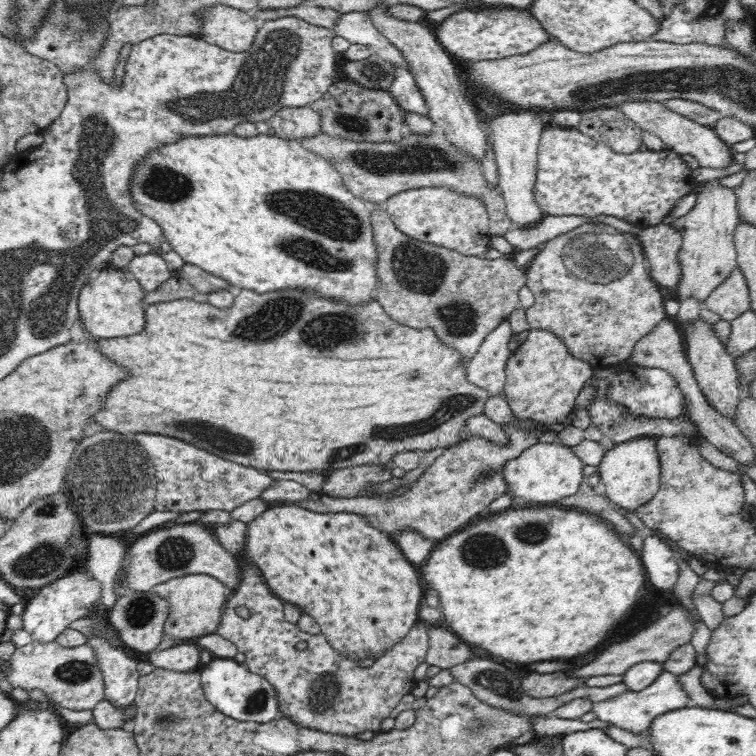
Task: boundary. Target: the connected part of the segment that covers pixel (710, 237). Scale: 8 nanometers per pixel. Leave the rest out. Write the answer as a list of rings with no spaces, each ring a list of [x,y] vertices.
[[[709,185],[703,193],[696,194],[697,202],[688,214],[672,220],[669,226],[680,234],[682,246],[677,251],[680,280],[675,286],[659,286],[664,303],[670,299],[684,302],[691,298],[705,302],[706,298],[737,270],[735,233],[739,223],[738,202],[734,191],[726,187]]]

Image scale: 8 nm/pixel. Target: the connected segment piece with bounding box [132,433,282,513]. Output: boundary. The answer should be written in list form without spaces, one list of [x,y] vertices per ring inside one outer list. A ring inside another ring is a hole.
[[[142,433],[135,434],[132,439],[146,450],[156,470],[157,507],[174,513],[209,508],[232,512],[244,502],[262,496],[264,490],[282,482],[273,478],[270,471],[226,460],[192,443],[180,442],[176,438]]]

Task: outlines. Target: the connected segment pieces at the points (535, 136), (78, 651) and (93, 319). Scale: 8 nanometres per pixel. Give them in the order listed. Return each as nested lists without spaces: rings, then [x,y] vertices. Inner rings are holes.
[[[538,109],[514,111],[487,121],[491,133],[491,148],[495,153],[499,172],[498,191],[506,204],[508,219],[516,229],[535,228],[546,217],[535,195],[539,142],[543,130],[541,113]]]
[[[55,640],[52,642],[41,643],[38,641],[31,641],[19,648],[15,648],[14,652],[9,656],[5,662],[4,678],[8,681],[10,686],[14,689],[22,688],[30,693],[33,690],[43,692],[48,699],[60,704],[63,708],[69,710],[90,710],[94,705],[98,705],[104,700],[104,680],[99,666],[95,661],[95,654],[93,648],[84,644],[75,647],[60,646]]]
[[[123,269],[95,273],[79,290],[77,298],[81,323],[96,338],[116,338],[138,334],[144,328],[142,286]]]

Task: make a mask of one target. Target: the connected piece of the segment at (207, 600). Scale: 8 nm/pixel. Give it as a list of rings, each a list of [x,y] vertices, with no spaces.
[[[187,574],[171,578],[153,586],[151,591],[168,603],[168,614],[164,619],[163,634],[170,638],[184,639],[216,633],[224,608],[228,602],[229,588],[208,574]]]

